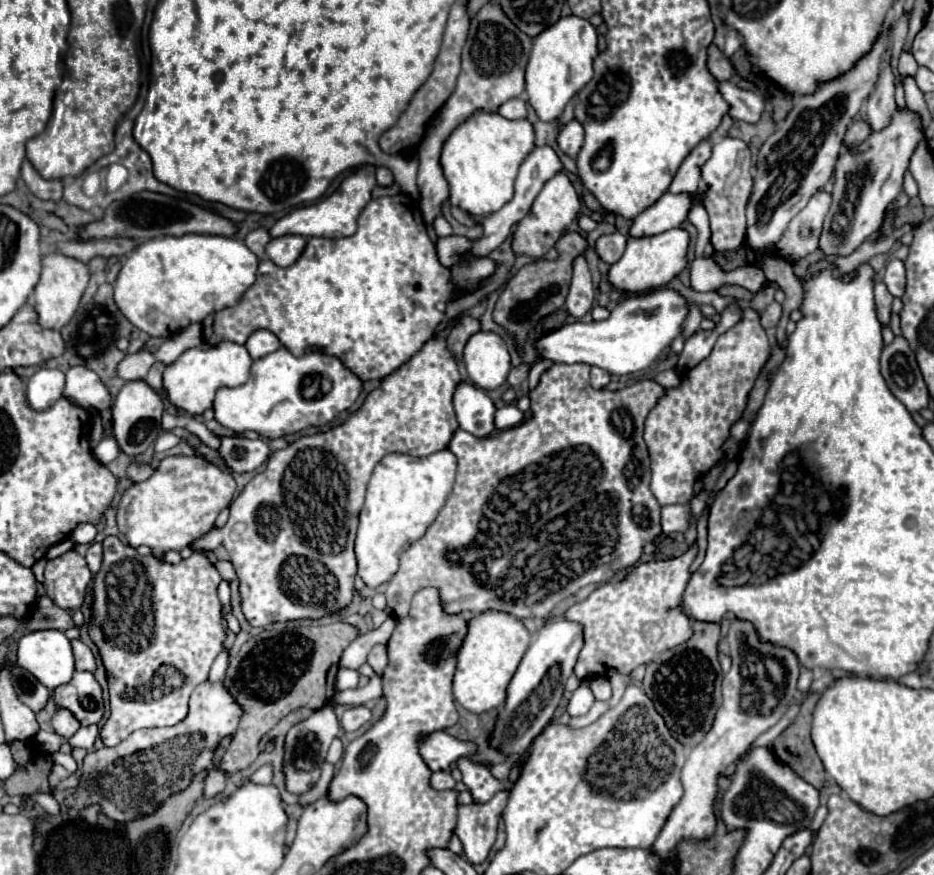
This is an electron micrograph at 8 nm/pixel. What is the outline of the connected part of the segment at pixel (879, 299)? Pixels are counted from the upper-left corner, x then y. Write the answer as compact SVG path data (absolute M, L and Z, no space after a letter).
M882 280L874 288L874 296L876 296L876 310L878 310L878 316L880 316L880 322L888 324L890 322L890 306L892 306L894 296L888 292L888 288Z

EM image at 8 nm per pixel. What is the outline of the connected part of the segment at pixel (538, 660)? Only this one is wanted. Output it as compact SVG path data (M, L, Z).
M552 614L544 620L508 686L506 706L498 714L498 722L492 734L494 748L500 748L506 754L524 754L530 748L532 740L552 720L554 710L564 694L564 682L574 674L574 664L582 646L584 626L580 622L568 620L564 614Z

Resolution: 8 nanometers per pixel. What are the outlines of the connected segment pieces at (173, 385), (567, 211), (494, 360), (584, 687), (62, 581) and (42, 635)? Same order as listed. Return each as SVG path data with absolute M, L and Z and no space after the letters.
M220 342L218 346L200 344L196 348L186 350L172 366L166 366L164 370L164 388L170 396L170 402L176 408L182 408L190 414L202 414L204 410L212 408L214 394L218 388L224 386L240 386L250 376L252 358L246 350L246 346L234 344L234 342Z
M558 172L556 176L552 176L544 184L544 188L536 196L528 216L524 220L520 220L520 224L518 224L516 232L514 232L514 242L512 242L514 252L516 254L528 254L532 258L544 256L556 244L556 240L562 234L562 230L568 228L572 224L572 220L578 218L580 208L582 208L580 194L576 192L574 184L568 178L568 174L566 172Z
M478 332L468 340L464 364L474 386L482 390L500 388L512 368L506 342L492 332Z
M582 682L582 684L578 686L578 690L572 692L572 698L570 698L570 702L568 702L568 714L570 714L570 716L584 716L584 714L588 714L588 710L590 710L592 704L594 704L594 700L596 700L596 698L594 698L588 682Z
M68 550L66 554L48 560L42 586L56 606L72 612L82 606L90 582L92 572L86 560L76 550Z
M40 630L18 642L18 664L32 672L48 690L72 680L74 654L70 640L60 630Z

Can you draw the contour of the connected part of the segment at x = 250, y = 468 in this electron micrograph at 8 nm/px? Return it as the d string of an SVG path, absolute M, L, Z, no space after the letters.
M222 438L222 446L220 452L224 456L224 460L228 462L230 470L234 472L254 472L256 468L260 468L266 458L270 456L270 448L264 440L256 438Z

